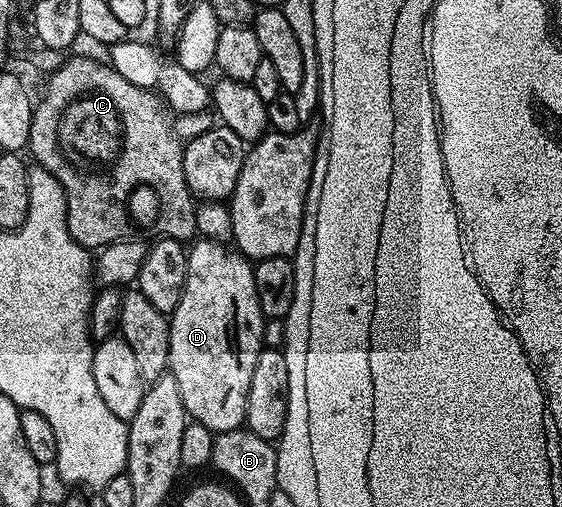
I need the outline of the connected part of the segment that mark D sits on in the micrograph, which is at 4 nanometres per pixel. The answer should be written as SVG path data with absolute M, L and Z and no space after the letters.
M197 239L187 249L187 279L179 307L169 317L168 372L179 383L183 407L192 420L203 424L216 435L245 425L247 391L251 391L251 374L263 348L267 318L261 312L256 295L254 266L236 248L224 241Z

